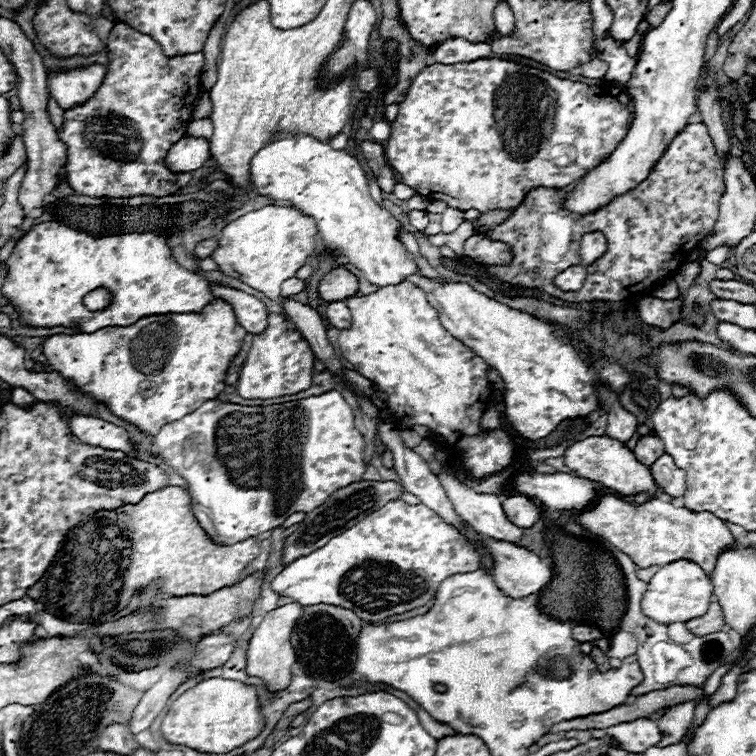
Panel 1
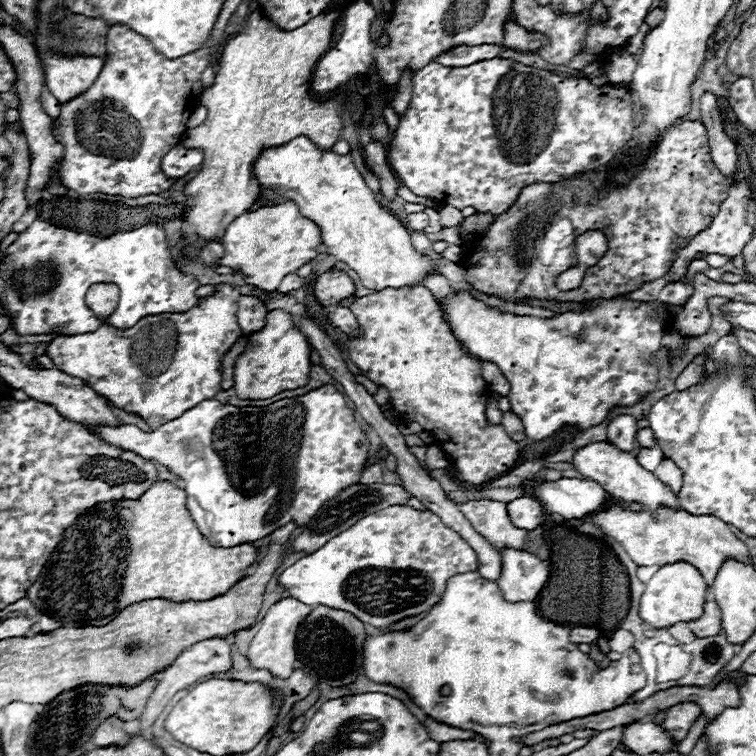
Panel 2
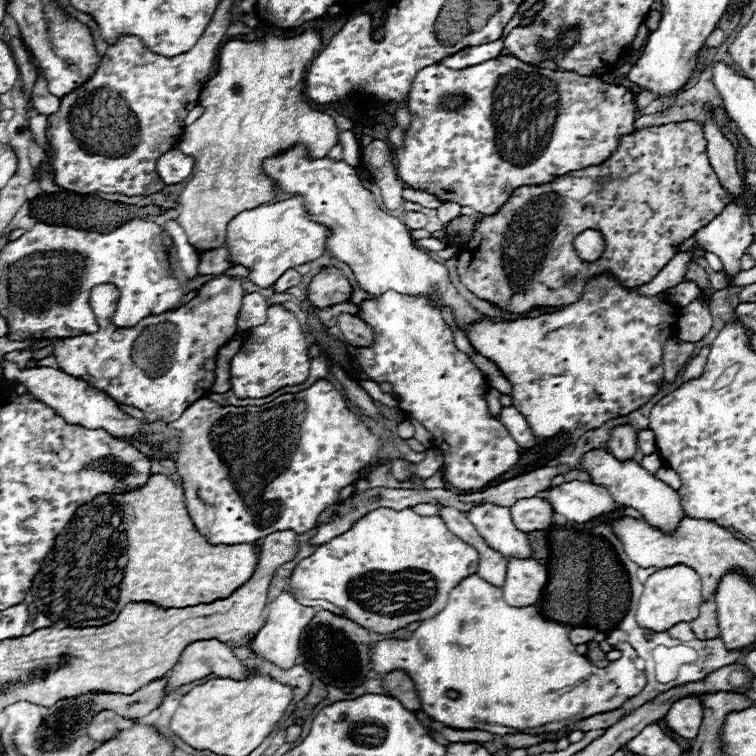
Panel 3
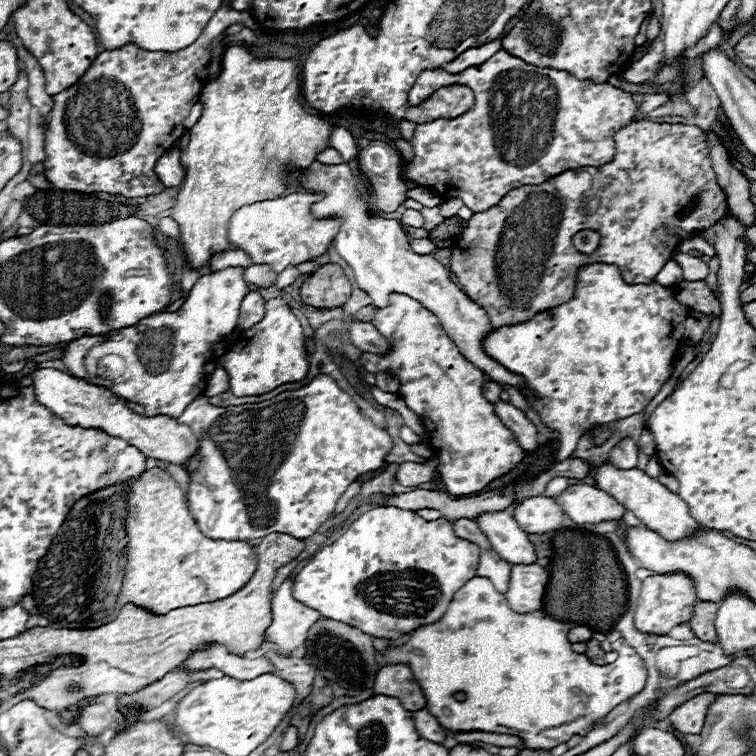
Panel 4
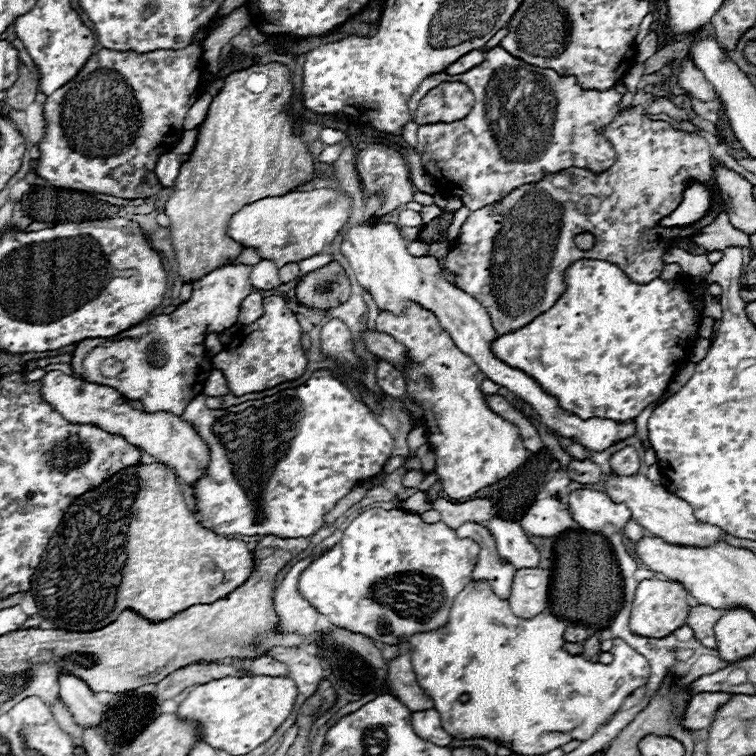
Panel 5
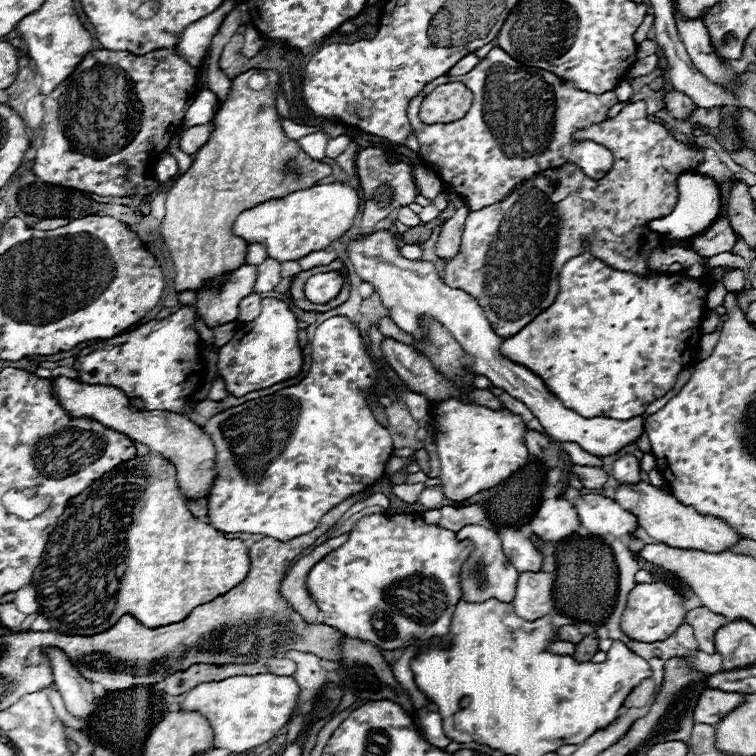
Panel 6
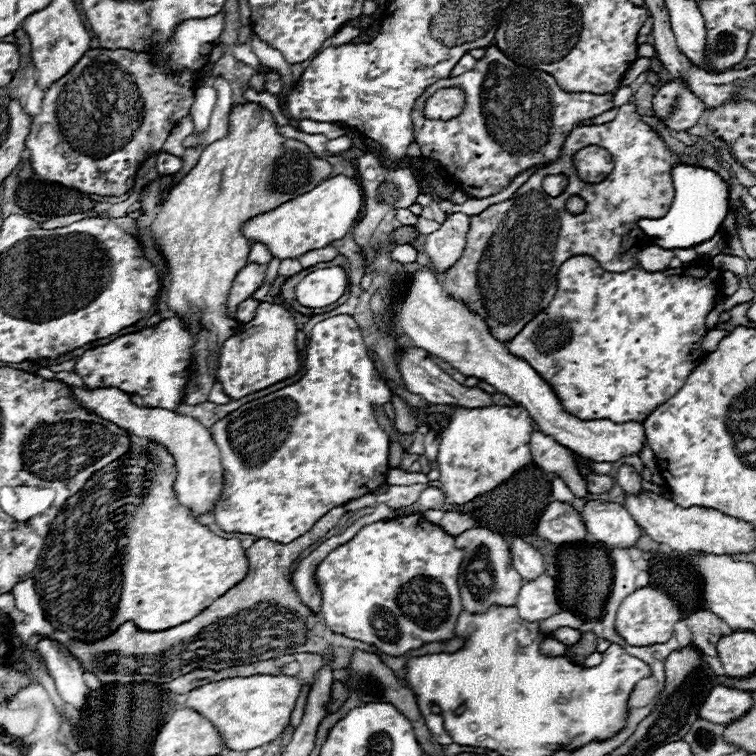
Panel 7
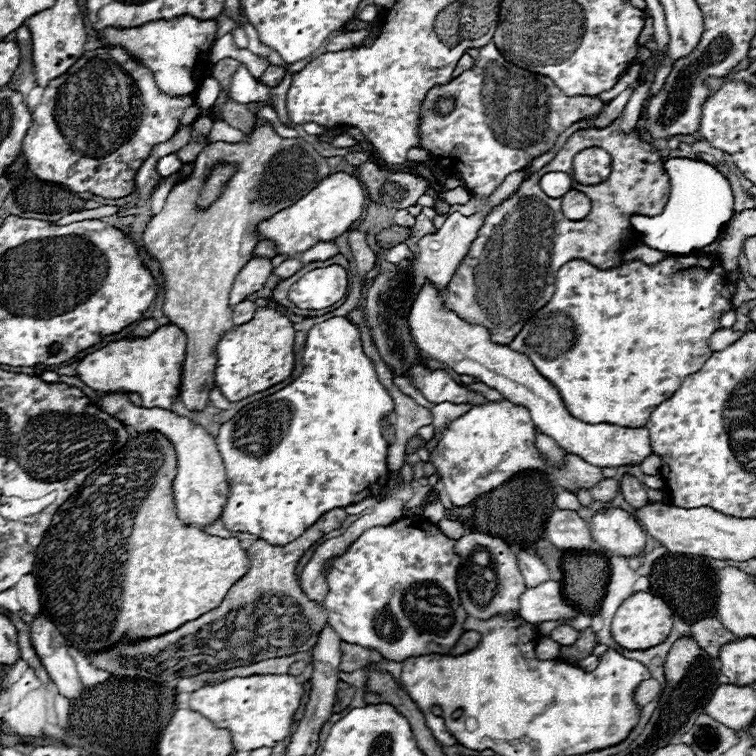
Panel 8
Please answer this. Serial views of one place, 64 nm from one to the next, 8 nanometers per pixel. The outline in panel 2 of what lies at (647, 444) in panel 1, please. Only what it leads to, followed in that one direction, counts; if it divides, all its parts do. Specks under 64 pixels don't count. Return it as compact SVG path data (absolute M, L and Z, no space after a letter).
M656 444L652 450L642 448L642 450L638 452L638 462L640 462L646 470L650 470L650 472L654 472L656 466L658 466L662 460L664 460L664 454L662 454L662 450L660 450L658 444Z

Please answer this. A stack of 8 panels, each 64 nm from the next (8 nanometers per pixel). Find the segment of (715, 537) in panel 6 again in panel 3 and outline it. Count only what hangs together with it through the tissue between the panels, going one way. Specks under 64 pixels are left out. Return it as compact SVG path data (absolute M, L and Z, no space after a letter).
M592 450L584 456L582 468L592 476L592 482L598 486L604 486L612 498L624 506L624 508L636 508L640 516L654 528L660 528L662 532L674 532L680 524L680 520L686 516L684 508L680 504L680 496L676 490L666 486L656 476L648 474L640 464L634 460L630 462L618 462L608 450Z

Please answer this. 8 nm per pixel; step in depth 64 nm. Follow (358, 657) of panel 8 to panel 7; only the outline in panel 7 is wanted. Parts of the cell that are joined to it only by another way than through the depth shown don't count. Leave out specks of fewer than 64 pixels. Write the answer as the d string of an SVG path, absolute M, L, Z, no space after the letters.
M336 506L334 510L324 514L304 536L296 538L290 544L276 544L266 538L256 540L246 550L250 562L246 578L234 588L230 588L222 598L218 598L214 606L198 614L198 618L192 618L182 626L174 626L170 630L154 634L140 632L134 628L132 622L126 622L110 638L104 638L102 642L72 642L70 652L80 662L84 662L84 666L90 672L92 668L98 668L96 674L102 684L128 684L136 680L164 684L192 672L194 668L224 670L226 666L246 666L252 662L278 658L282 654L322 654L326 648L332 650L336 658L332 662L332 668L348 668L356 648L378 654L378 650L372 644L364 644L334 634L320 614L310 612L300 602L300 596L290 582L292 564L298 560L298 554L316 540L320 540L328 530L332 530L344 514L346 508Z

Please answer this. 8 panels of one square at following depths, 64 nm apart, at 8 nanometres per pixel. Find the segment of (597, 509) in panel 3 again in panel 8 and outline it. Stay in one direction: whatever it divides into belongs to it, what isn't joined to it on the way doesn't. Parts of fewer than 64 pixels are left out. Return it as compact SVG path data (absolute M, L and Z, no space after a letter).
M620 508L598 512L590 522L590 530L606 556L632 558L640 556L646 546L646 532L632 514Z

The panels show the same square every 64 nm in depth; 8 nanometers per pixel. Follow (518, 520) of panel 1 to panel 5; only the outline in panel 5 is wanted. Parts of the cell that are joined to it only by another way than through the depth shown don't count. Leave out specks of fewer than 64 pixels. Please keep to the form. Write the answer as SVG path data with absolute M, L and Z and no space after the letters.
M544 498L530 506L530 510L522 516L520 526L532 536L550 538L574 528L576 522L566 502L562 504L558 498Z

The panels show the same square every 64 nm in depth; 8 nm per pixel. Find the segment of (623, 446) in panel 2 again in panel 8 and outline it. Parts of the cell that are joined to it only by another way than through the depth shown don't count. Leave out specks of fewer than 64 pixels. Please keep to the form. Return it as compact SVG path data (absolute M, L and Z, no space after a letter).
M624 476L622 484L620 484L620 490L622 490L626 502L628 502L634 510L638 510L638 508L642 508L642 506L648 504L646 488L644 488L636 478L632 478L632 476Z

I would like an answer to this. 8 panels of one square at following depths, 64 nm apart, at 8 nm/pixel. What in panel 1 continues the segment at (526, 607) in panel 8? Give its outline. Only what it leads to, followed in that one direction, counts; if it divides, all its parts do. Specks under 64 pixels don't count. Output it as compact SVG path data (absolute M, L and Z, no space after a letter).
M490 538L482 540L494 556L492 578L506 596L526 598L550 582L550 566L544 564L534 552L522 546L510 546L510 542L490 542Z

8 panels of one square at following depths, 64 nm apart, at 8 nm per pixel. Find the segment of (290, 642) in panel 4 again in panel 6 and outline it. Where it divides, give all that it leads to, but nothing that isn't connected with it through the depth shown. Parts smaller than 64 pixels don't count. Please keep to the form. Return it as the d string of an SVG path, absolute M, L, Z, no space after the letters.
M346 532L346 534L342 534L342 536L336 536L336 538L330 538L330 540L326 540L324 544L316 546L316 548L312 550L312 554L300 558L300 560L292 566L292 570L288 572L288 576L286 576L284 582L282 582L282 594L284 594L284 598L290 600L290 604L302 614L302 618L308 623L325 623L325 617L321 617L322 613L320 608L318 608L318 604L316 604L316 600L312 598L312 594L310 594L308 588L306 588L308 572L310 572L312 566L314 566L316 562L320 562L326 554L330 554L332 550L336 550L338 546L342 546L342 544L348 540L348 536L350 536L350 532Z

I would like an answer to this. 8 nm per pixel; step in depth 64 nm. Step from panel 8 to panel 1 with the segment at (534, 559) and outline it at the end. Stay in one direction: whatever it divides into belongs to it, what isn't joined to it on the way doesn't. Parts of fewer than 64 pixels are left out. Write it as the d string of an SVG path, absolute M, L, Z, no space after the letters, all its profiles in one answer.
M442 474L440 482L442 482L442 486L444 486L444 490L446 490L446 494L448 494L448 498L450 498L452 506L454 506L454 510L458 510L458 514L462 516L462 520L466 524L470 524L478 534L482 534L486 538L492 538L496 542L510 542L510 544L520 546L524 530L518 528L518 526L514 526L508 520L508 516L502 510L502 502L500 502L498 496L494 496L494 494L476 494L464 482L460 482L454 474Z

